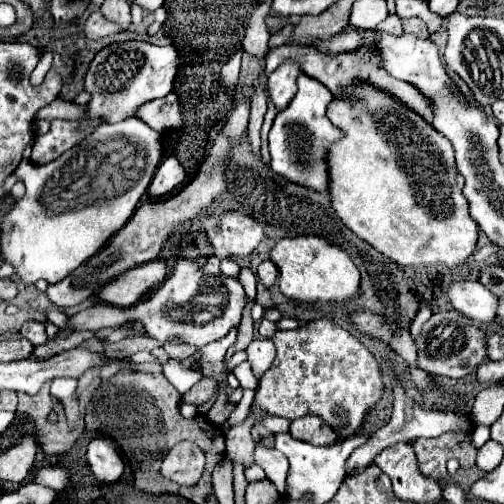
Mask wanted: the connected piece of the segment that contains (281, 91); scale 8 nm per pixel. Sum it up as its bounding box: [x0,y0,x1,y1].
[267,60,301,110]

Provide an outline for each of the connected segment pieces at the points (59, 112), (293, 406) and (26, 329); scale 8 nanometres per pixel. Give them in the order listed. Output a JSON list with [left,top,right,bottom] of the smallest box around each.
[[35,100,85,120],[255,318,383,436],[19,320,47,344]]

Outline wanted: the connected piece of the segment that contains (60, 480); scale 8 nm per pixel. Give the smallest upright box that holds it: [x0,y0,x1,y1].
[33,466,69,492]

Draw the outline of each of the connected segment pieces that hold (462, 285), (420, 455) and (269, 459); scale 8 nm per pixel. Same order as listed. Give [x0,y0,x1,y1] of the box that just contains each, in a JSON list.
[[449,282,499,324],[411,428,477,482],[255,432,289,496]]

